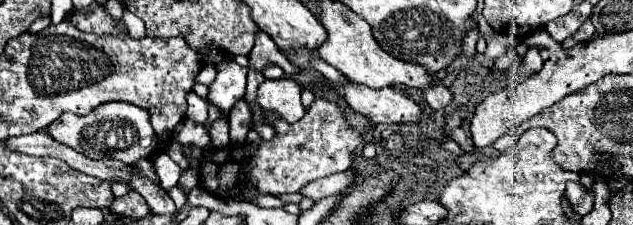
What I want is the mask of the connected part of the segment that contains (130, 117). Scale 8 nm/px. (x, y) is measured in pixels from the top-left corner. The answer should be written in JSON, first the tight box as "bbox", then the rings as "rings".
{"bbox":[46,101,156,165],"rings":[[[126,101],[102,103],[100,107],[96,107],[94,111],[90,111],[84,117],[64,113],[52,125],[46,127],[46,133],[52,139],[76,149],[78,153],[84,153],[90,159],[108,157],[108,159],[118,159],[126,165],[132,165],[138,159],[148,157],[152,153],[152,149],[156,147],[156,135],[150,125],[148,111],[144,111],[142,107],[136,107],[132,103],[126,103]]]}

